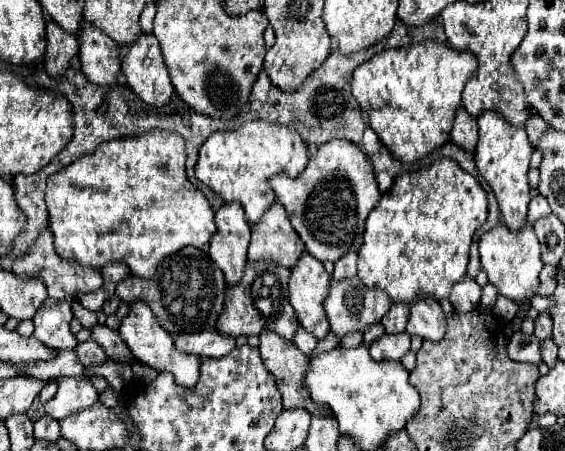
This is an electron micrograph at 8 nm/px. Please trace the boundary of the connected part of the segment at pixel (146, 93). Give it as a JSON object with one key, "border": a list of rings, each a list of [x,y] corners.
{"border":[[[141,34],[137,44],[127,48],[127,56],[123,58],[123,74],[131,90],[153,108],[163,108],[175,92],[159,50],[159,42],[153,34]]]}

